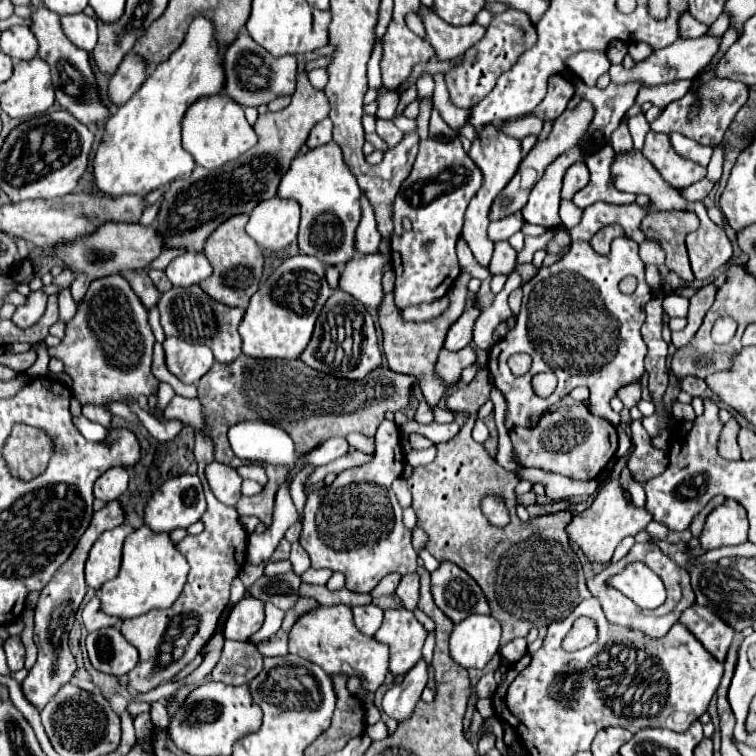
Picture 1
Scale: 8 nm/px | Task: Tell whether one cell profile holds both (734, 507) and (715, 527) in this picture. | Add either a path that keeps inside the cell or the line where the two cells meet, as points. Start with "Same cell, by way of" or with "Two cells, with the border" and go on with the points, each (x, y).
Same cell, by way of (724, 518)

